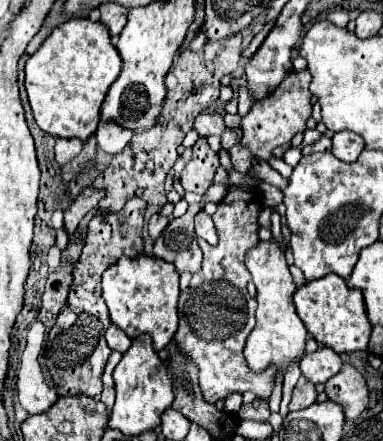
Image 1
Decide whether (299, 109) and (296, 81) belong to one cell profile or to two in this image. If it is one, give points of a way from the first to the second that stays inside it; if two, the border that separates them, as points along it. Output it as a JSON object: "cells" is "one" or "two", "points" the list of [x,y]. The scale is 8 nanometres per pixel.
{"cells":"one","points":[[295,95]]}

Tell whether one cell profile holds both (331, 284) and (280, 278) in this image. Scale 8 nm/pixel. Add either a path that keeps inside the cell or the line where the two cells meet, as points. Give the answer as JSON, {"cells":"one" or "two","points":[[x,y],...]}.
{"cells":"two","points":[[297,288],[293,298],[293,302],[297,314],[299,315],[299,318],[301,318],[301,320],[303,321],[305,328],[307,328],[310,337]]}

